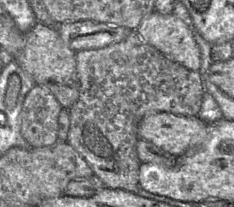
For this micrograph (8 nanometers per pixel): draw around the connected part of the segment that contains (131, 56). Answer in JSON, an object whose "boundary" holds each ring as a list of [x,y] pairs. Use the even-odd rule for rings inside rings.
{"boundary":[[[131,31],[126,39],[121,42],[114,43],[99,49],[85,49],[76,51],[75,60],[77,77],[79,80],[79,96],[76,102],[68,109],[70,124],[66,142],[70,144],[86,160],[94,175],[103,182],[105,187],[134,191],[137,187],[139,187],[138,170],[141,163],[136,153],[136,144],[139,140],[139,122],[145,115],[152,112],[171,112],[176,115],[198,116],[202,99],[205,94],[204,85],[200,74],[198,71],[189,70],[179,63],[169,60],[154,47],[144,42],[135,31]]]}

